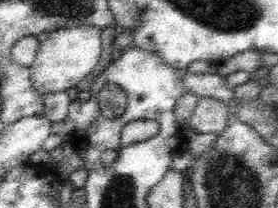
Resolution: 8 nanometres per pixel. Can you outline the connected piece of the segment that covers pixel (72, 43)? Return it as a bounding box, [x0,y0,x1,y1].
[31,25,101,95]

